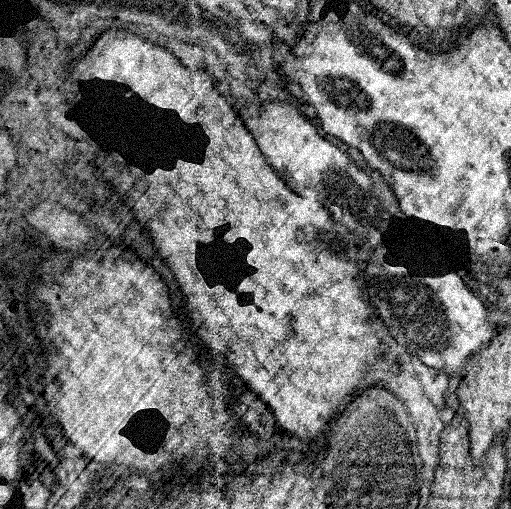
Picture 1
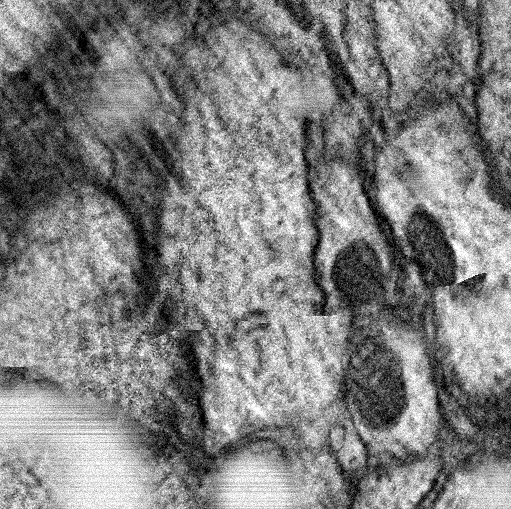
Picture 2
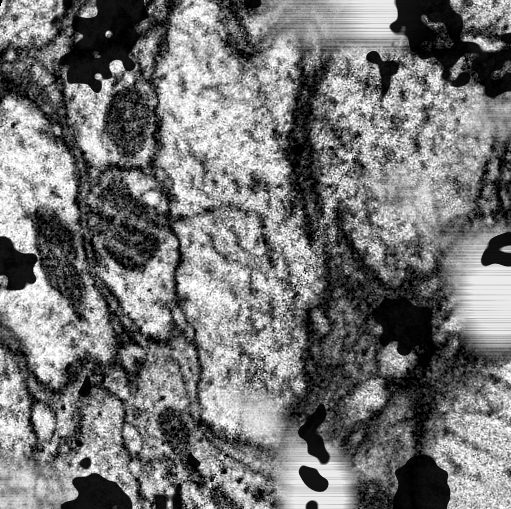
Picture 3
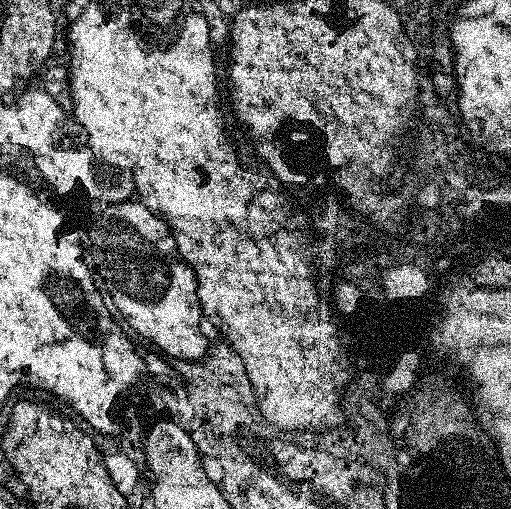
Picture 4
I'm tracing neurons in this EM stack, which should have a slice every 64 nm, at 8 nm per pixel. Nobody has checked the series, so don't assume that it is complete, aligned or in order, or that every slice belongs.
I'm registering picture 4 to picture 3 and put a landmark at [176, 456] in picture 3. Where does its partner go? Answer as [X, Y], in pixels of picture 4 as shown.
[264, 474]

